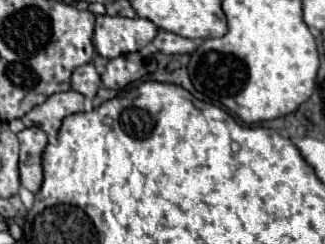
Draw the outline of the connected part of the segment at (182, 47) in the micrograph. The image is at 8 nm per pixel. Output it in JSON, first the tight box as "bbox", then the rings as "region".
{"bbox":[153,29,197,53],"region":[[[163,29],[153,39],[153,45],[161,53],[191,53],[197,47],[197,43],[193,39],[179,37],[179,35],[169,33],[169,31],[163,31]]]}

